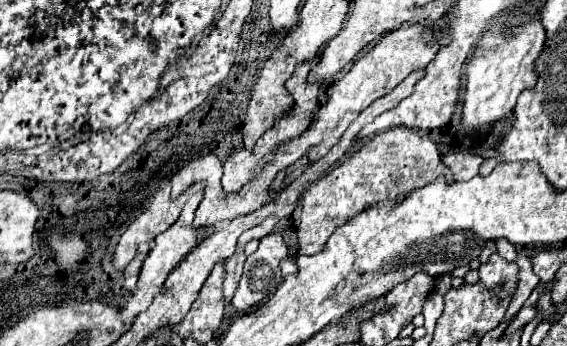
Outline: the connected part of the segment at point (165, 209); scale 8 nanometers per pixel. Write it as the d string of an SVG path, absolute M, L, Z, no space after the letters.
M196 182L192 186L186 188L186 192L182 192L176 198L170 198L168 188L160 190L150 208L144 210L130 226L128 230L122 234L116 252L114 252L114 266L118 266L120 270L134 258L138 244L148 242L152 238L156 238L156 234L162 234L164 230L168 230L168 226L172 226L176 222L176 218L180 216L180 210L184 206L184 202L190 198L192 192L202 190L204 182Z

